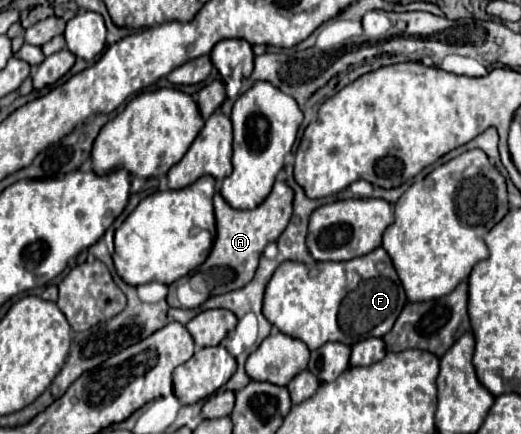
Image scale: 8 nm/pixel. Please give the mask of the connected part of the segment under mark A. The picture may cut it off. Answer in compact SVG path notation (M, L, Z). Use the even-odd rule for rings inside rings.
M276 182L270 196L254 210L234 210L226 204L226 200L216 192L214 196L214 214L216 214L216 240L212 246L210 256L202 266L198 266L198 272L204 276L210 294L220 296L232 290L244 288L256 272L258 260L266 248L268 242L276 242L278 236L284 232L284 228L290 222L292 216L292 198L294 192L288 188L286 182Z

